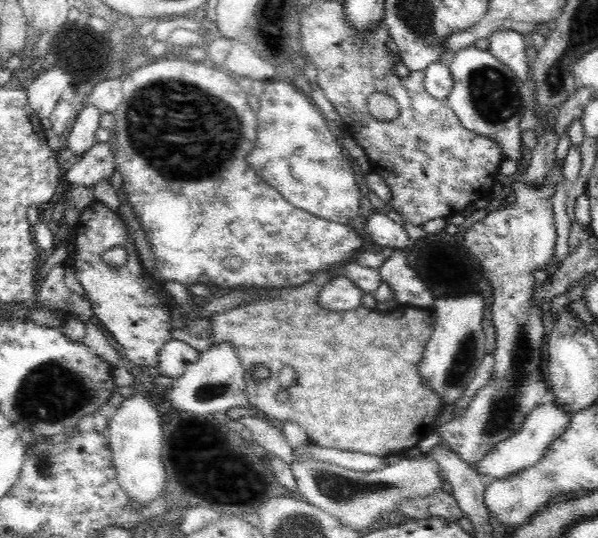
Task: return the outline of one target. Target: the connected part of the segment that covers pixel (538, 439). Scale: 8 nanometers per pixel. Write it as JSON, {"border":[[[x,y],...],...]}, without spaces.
{"border":[[[554,401],[535,407],[523,421],[521,429],[518,429],[517,433],[513,433],[509,439],[497,443],[495,449],[489,451],[481,461],[473,463],[473,469],[491,480],[506,478],[530,465],[535,465],[544,456],[549,445],[565,433],[565,429],[569,427],[569,421],[573,417],[574,415],[567,412],[559,402]]]}

